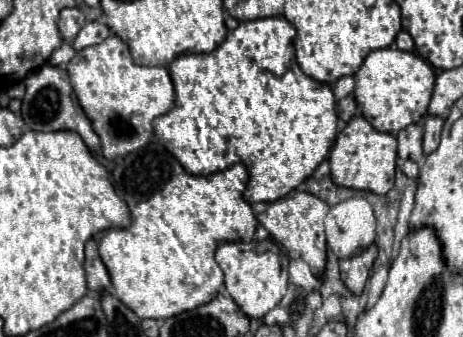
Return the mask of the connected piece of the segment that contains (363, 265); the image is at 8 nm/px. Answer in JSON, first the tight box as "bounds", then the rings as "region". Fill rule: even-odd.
{"bounds":[340,244,376,296],"region":[[[372,244],[370,248],[366,248],[364,252],[360,252],[358,256],[352,256],[352,258],[346,258],[346,260],[340,260],[340,278],[342,282],[346,284],[346,288],[354,294],[354,296],[360,296],[362,290],[364,290],[364,284],[370,276],[370,270],[372,270],[372,264],[376,260],[376,246]]]}

